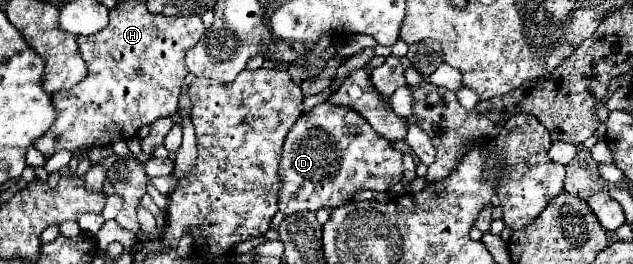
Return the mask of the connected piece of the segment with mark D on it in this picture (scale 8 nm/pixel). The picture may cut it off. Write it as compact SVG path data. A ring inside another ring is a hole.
M328 102L316 104L300 116L284 140L284 152L280 160L280 212L316 212L320 208L338 208L352 200L360 190L378 190L386 192L402 180L402 152L398 152L390 140L382 138L372 130L372 126L348 106L330 106Z

